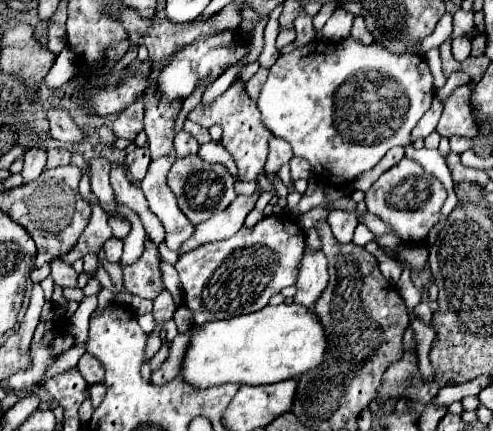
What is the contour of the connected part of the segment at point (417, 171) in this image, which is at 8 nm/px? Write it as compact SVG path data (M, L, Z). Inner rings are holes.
M403 157L395 167L385 171L365 193L367 211L389 223L395 229L395 235L405 243L423 243L427 239L429 229L439 221L439 211L445 199L447 191L441 181L407 157Z

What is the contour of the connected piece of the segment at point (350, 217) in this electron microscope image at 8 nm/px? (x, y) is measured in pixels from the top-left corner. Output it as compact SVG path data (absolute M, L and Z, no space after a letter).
M333 209L333 211L329 211L327 223L331 225L331 231L333 231L333 235L335 235L337 241L351 243L353 231L355 231L355 227L357 227L357 217L355 217L353 213Z

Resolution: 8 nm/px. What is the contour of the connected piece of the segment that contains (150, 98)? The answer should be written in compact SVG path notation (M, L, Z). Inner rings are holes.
M149 89L149 93L145 93L143 97L143 105L145 105L145 133L149 137L151 159L167 157L173 149L175 119L181 111L183 101L165 105L165 101L157 97L157 89Z

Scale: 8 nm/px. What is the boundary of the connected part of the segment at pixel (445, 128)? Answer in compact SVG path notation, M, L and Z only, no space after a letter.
M461 85L451 93L449 101L445 103L439 125L437 125L439 135L443 135L443 137L453 137L453 135L473 137L477 133L477 129L473 125L473 117L471 117L469 95L471 95L469 85Z

